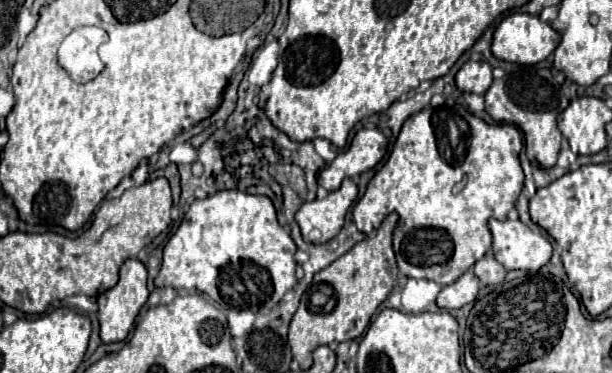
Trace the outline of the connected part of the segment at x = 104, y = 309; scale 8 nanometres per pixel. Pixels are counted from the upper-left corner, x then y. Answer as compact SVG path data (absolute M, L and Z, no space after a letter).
M137 258L125 260L123 266L121 266L121 272L119 272L119 282L111 290L103 292L97 298L97 304L99 304L99 324L101 324L101 340L103 342L125 340L129 330L135 324L135 318L137 318L141 306L147 302L147 298L149 298L147 268Z

